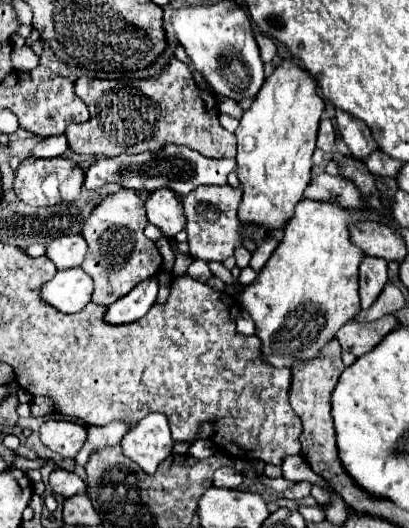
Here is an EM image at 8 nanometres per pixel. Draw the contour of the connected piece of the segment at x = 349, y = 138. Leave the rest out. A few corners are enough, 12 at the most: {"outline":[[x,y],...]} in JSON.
{"outline":[[335,110],[343,142],[357,160],[377,144],[363,120]]}

